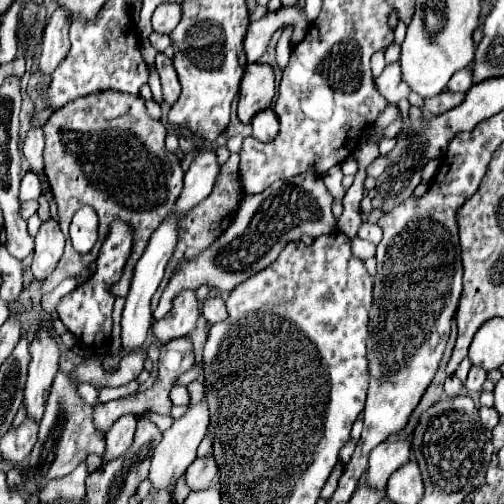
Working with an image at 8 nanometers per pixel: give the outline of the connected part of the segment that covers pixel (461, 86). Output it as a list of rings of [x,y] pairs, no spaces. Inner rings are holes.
[[[466,67],[464,71],[456,71],[456,75],[452,75],[446,89],[466,93],[470,87],[472,87],[472,71],[470,71],[470,67]]]

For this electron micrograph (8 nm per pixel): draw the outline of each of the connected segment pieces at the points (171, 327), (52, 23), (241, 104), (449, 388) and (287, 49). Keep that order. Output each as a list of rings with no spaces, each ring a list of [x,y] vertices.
[[[182,291],[174,299],[170,313],[152,325],[154,339],[164,345],[172,339],[190,335],[190,331],[196,327],[198,315],[200,315],[200,309],[198,309],[196,293],[194,291]]]
[[[56,7],[52,17],[48,19],[44,41],[42,41],[42,55],[40,55],[40,71],[44,73],[44,79],[52,75],[56,65],[64,59],[64,53],[68,53],[70,41],[68,41],[68,15],[64,15],[64,7]]]
[[[248,65],[240,83],[240,101],[238,101],[238,119],[250,123],[252,117],[270,107],[276,95],[274,69],[270,65]]]
[[[452,375],[452,377],[448,377],[446,379],[446,383],[444,383],[444,391],[446,391],[446,395],[448,397],[454,397],[454,395],[460,395],[462,393],[462,381],[456,377],[456,375]]]
[[[284,29],[276,45],[276,62],[281,69],[284,69],[290,60],[291,45],[288,43],[290,43],[290,31]]]

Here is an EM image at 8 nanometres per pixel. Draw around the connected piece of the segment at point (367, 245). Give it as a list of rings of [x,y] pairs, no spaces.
[[[356,237],[356,239],[352,239],[352,251],[354,251],[354,255],[358,259],[366,261],[368,257],[374,257],[376,255],[376,245],[370,243],[370,241],[364,241],[360,237]]]

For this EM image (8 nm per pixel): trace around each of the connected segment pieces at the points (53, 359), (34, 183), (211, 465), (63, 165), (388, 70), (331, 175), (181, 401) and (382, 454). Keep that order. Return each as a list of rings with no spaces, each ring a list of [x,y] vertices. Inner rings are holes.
[[[44,327],[36,341],[30,347],[30,363],[28,363],[28,379],[24,387],[24,407],[26,417],[40,423],[44,405],[50,393],[50,385],[58,371],[58,345],[48,327]]]
[[[28,171],[20,184],[20,199],[22,201],[30,201],[30,199],[38,199],[40,195],[42,195],[40,179],[32,171]]]
[[[212,455],[208,457],[198,457],[186,471],[186,485],[190,487],[190,491],[202,491],[208,489],[214,479],[216,479],[216,461]]]
[[[96,91],[92,95],[74,99],[50,115],[48,123],[44,125],[44,135],[44,171],[50,181],[54,203],[58,205],[60,227],[66,235],[66,249],[54,273],[42,281],[42,295],[52,291],[68,277],[74,277],[76,285],[92,277],[90,265],[96,261],[100,245],[108,237],[110,223],[116,217],[128,221],[134,227],[134,237],[140,237],[134,239],[132,255],[128,259],[132,267],[144,253],[156,225],[160,225],[160,221],[174,211],[174,203],[184,187],[180,159],[164,147],[166,127],[148,115],[140,95]],[[140,183],[152,183],[146,185],[146,191],[142,191],[142,199]],[[84,205],[94,207],[100,219],[100,237],[88,255],[80,255],[72,247],[68,235],[68,225],[74,213]]]
[[[400,63],[386,65],[382,75],[374,79],[374,85],[380,95],[388,101],[388,105],[398,105],[410,93],[410,87],[400,77]]]
[[[332,167],[332,171],[328,171],[328,175],[324,175],[324,183],[328,187],[328,191],[334,195],[334,199],[342,199],[344,197],[344,187],[342,187],[342,171],[340,167]]]
[[[174,385],[170,391],[170,401],[172,405],[188,405],[188,389]]]
[[[386,441],[380,443],[370,453],[370,465],[366,471],[364,485],[370,489],[382,491],[386,487],[388,477],[402,467],[410,459],[410,443],[408,441]]]

